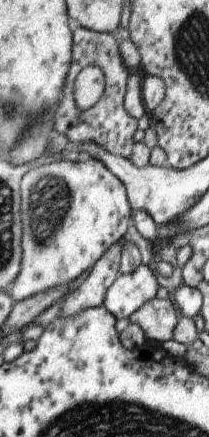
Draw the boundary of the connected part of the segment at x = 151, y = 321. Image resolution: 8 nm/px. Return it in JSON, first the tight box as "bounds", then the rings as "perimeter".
{"bounds":[127,296,176,342],"perimeter":[[[155,296],[145,301],[127,320],[140,327],[146,342],[163,342],[173,339],[173,329],[176,325],[176,311],[168,298]]]}

